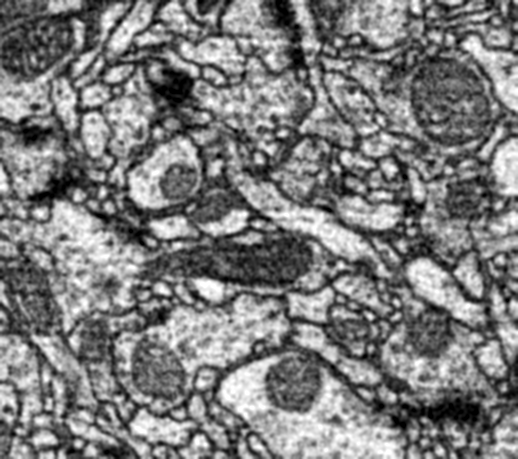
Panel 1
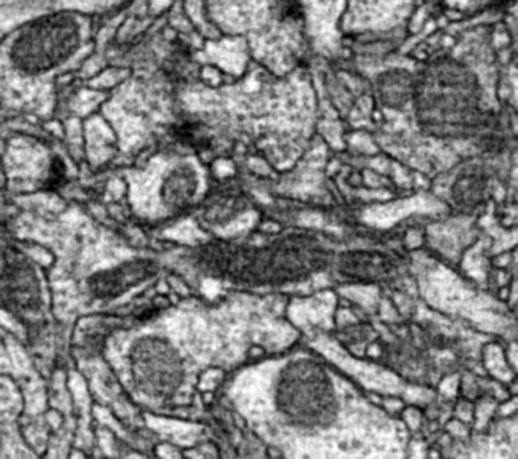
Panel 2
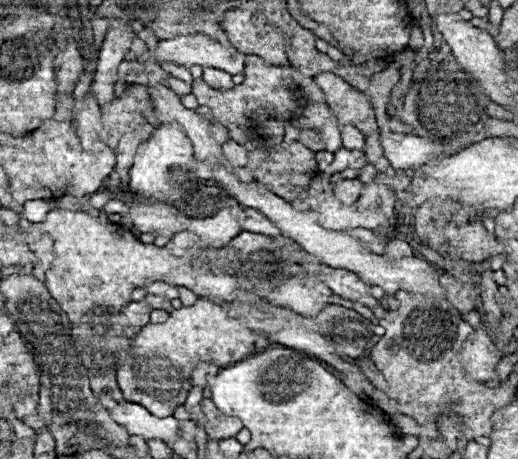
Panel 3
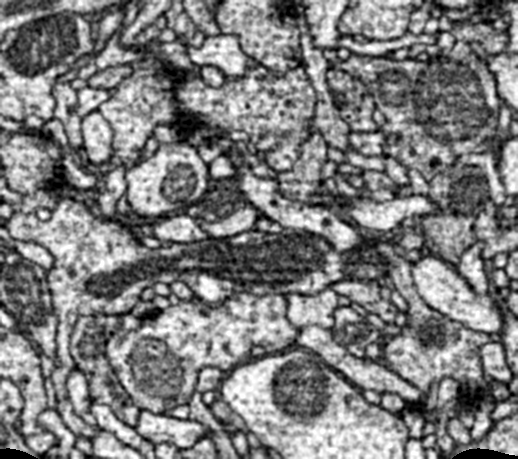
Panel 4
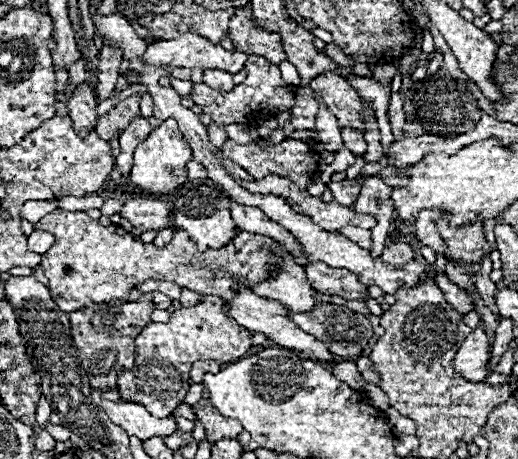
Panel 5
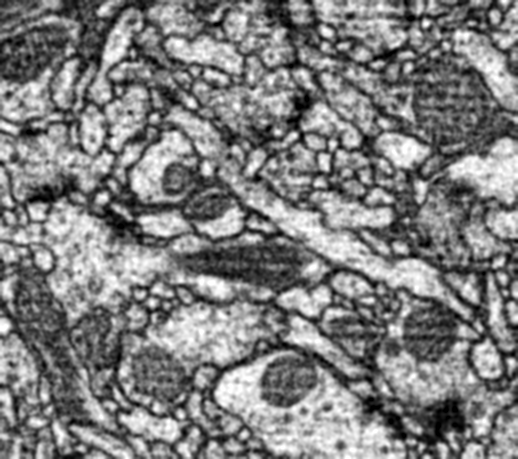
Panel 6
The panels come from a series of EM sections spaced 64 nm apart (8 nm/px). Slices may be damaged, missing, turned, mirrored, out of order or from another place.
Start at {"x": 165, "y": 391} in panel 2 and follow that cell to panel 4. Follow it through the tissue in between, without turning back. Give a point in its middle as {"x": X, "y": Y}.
{"x": 158, "y": 365}

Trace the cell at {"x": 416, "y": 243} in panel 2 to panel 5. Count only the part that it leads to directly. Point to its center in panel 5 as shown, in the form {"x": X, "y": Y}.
{"x": 398, "y": 254}

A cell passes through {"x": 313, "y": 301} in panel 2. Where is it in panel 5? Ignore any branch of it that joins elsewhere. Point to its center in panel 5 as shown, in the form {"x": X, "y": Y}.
{"x": 291, "y": 287}

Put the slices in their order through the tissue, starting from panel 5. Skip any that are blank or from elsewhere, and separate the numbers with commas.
5, 3, 6, 1, 4, 2

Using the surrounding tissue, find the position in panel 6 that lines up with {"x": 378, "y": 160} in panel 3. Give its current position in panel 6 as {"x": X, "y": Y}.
{"x": 378, "y": 160}

